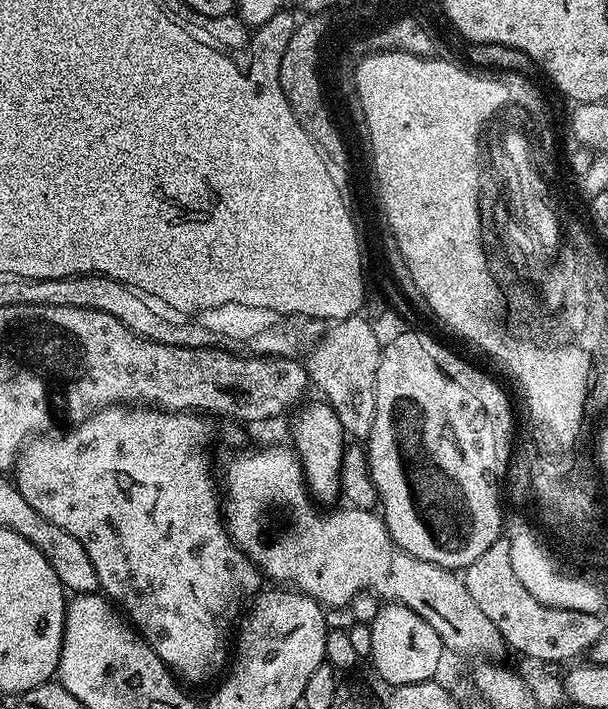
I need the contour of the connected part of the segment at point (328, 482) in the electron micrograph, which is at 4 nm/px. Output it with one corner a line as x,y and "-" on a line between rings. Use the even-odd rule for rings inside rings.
327,402
308,403
301,403
291,413
293,416
290,444
296,457
300,459
300,465
304,471
304,483
307,484
313,500
328,506
335,501
332,499
340,496
340,467
342,466
342,454
346,447
346,433
342,422
338,422
338,414

